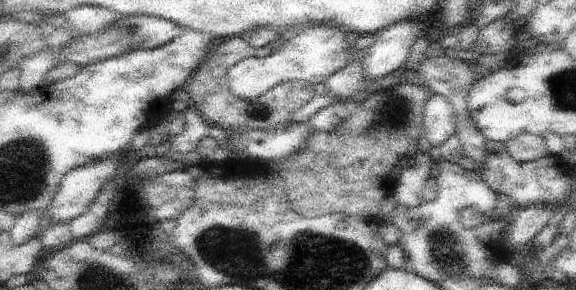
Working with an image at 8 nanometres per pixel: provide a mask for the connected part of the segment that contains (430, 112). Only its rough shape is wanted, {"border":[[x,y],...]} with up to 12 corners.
{"border":[[427,94],[423,102],[423,132],[437,148],[455,130],[445,98]]}

